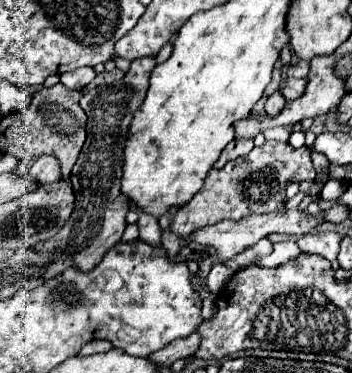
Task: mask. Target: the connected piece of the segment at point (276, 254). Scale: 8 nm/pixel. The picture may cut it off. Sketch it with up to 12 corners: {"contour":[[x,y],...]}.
{"contour":[[275,241],[273,253],[257,261],[261,267],[275,267],[301,255],[291,241]]}

